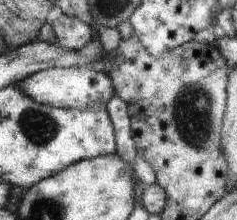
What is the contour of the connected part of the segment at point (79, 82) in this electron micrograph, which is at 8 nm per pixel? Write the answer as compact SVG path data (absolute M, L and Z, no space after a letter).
M49 67L30 75L18 83L38 103L48 104L55 108L92 109L96 103L106 103L114 100L112 77L106 72L95 71L92 67L59 68Z

